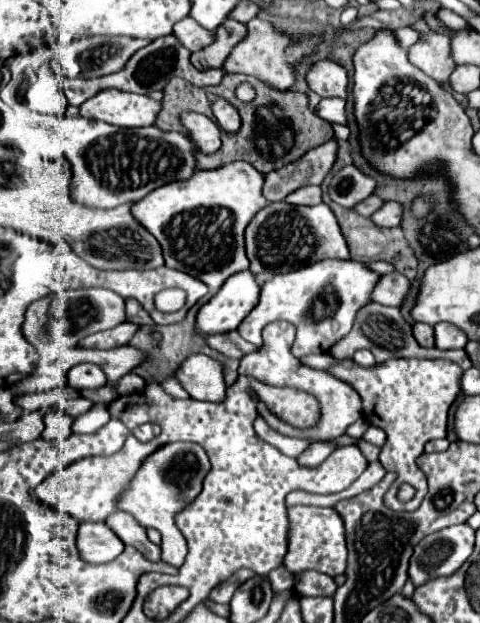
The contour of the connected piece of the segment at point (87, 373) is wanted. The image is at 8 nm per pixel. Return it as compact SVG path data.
M77 364L68 372L68 385L73 389L93 389L105 384L103 368L97 364Z

